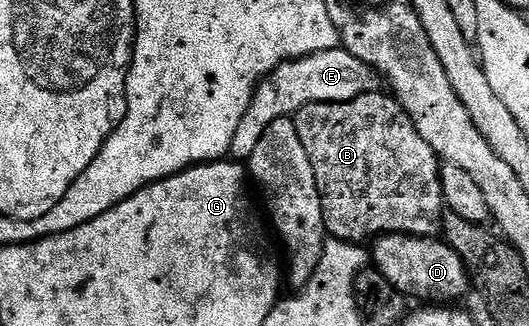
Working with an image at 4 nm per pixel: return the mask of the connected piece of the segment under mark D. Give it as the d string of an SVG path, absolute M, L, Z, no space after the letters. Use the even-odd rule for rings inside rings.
M385 234L376 237L373 242L375 246L375 254L373 250L373 266L374 269L385 276L385 280L389 280L389 284L393 284L408 299L428 298L431 304L451 304L454 298L462 299L469 290L467 278L469 282L469 271L467 265L461 260L461 256L457 256L457 252L453 252L453 248L438 237L433 238L414 238L412 234Z

